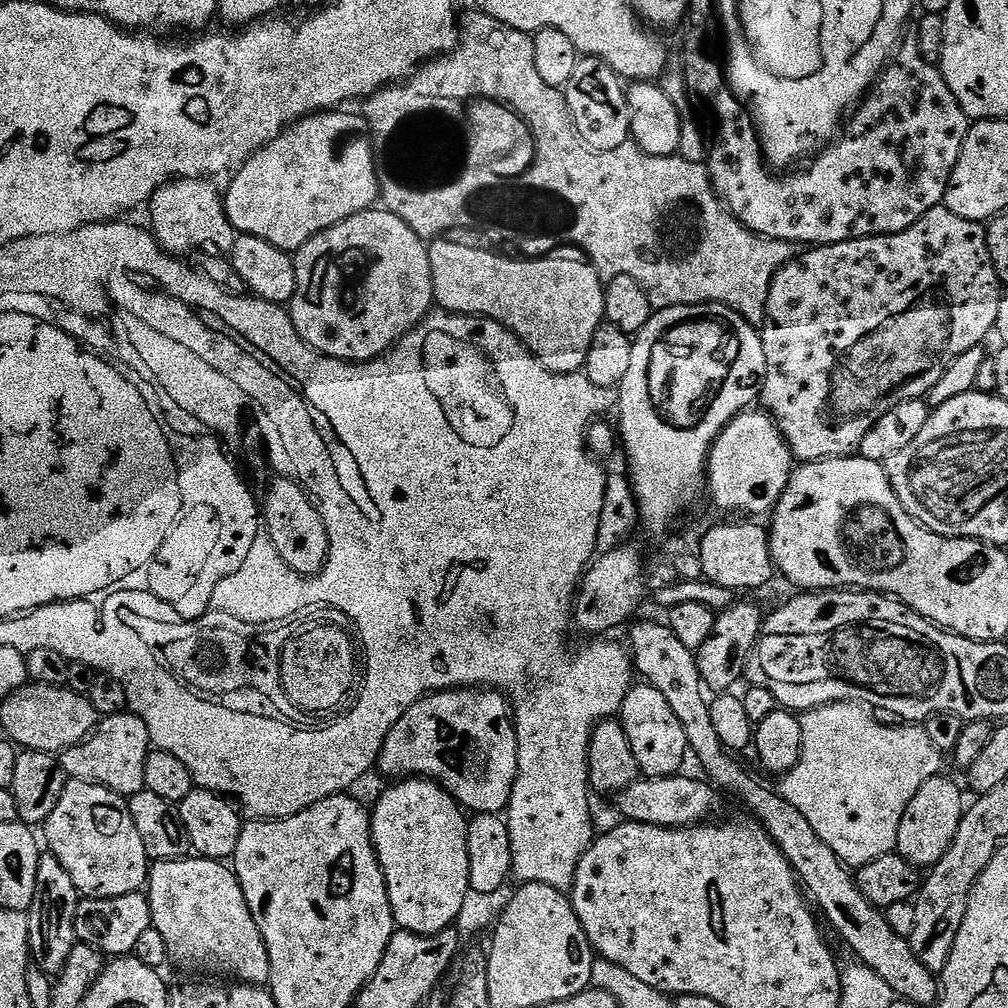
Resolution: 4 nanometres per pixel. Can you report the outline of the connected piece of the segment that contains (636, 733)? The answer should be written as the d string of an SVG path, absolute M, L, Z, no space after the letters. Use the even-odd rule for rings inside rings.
M646 682L629 688L618 719L626 730L626 738L630 738L630 750L634 750L634 758L644 776L674 776L683 769L680 767L684 764L684 755L687 757L690 752L686 730L682 730L682 722L678 722L674 710L670 710L670 702L658 690Z

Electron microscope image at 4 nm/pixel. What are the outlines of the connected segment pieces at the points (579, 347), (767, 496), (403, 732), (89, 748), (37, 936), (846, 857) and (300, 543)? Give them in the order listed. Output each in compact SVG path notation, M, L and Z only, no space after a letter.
M436 238L428 244L428 257L430 258L430 274L432 275L432 295L435 303L445 312L457 312L459 316L485 316L488 320L498 322L502 327L507 328L513 336L519 338L520 343L528 351L535 354L551 372L580 372L586 362L586 354L590 350L590 342L594 334L605 323L604 319L604 284L600 275L591 264L580 260L550 260L554 258L535 258L536 260L511 260L508 256L495 256L484 248L471 248L468 244L459 244L452 238Z
M763 410L741 412L725 426L715 442L706 465L706 488L712 491L712 500L724 512L771 513L782 498L794 471L794 457L791 448L784 441L784 434L775 419Z
M453 688L423 696L393 728L380 751L378 772L388 778L427 778L444 785L460 807L472 814L503 813L508 807L518 774L518 742L514 708L509 697L499 690Z
M125 710L103 717L88 739L59 753L58 759L69 778L101 784L122 797L131 798L145 791L146 758L151 751L152 739L146 730L146 722L142 722L142 718L135 716L132 711Z
M51 854L41 855L38 862L38 882L34 890L34 902L28 909L28 950L35 967L49 974L59 974L70 958L70 950L78 942L74 930L74 918L81 902L80 891L74 886L70 874L58 858Z
M845 702L843 704L823 704L820 708L812 708L809 712L800 716L800 725L802 726L802 754L800 761L796 763L788 772L783 773L779 777L778 791L782 798L786 798L786 802L790 802L790 806L794 806L802 813L810 822L810 826L814 826L818 838L822 838L822 842L826 842L826 846L830 846L830 850L834 850L834 854L838 854L838 858L843 864L855 870L866 866L866 862L874 862L874 858L882 858L883 856L891 856L896 852L896 839L898 838L898 826L902 822L902 814L906 810L906 806L910 806L914 794L918 794L918 790L922 790L922 785L930 782L930 778L941 775L940 760L942 754L934 746L934 742L930 742L930 738L926 738L923 727L920 726L896 726L900 728L891 728L888 724L879 724L872 716L873 713L867 707L861 706L856 702Z
M287 478L273 479L268 497L262 500L262 524L273 540L276 552L298 574L316 576L324 569L330 550L330 538L326 522L322 522L320 509L312 503L312 497L304 491L297 481Z

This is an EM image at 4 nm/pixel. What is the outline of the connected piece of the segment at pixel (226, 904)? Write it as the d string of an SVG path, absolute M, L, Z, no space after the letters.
M185 858L182 860L157 860L151 865L148 873L148 882L146 885L146 895L150 902L150 910L152 911L152 927L158 930L158 934L162 934L163 940L166 941L166 950L168 951L168 959L174 965L181 964L184 968L189 968L192 972L209 972L212 978L231 978L233 981L242 984L254 984L264 986L269 983L268 975L270 974L270 966L268 965L268 951L264 945L262 934L258 930L258 926L254 922L254 918L250 914L250 906L246 906L246 898L242 894L242 886L238 882L235 872L227 863L219 860L205 860L203 858Z

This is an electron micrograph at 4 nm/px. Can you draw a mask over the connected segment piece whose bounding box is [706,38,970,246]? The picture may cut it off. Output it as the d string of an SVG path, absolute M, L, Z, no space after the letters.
M912 38L899 45L894 62L877 76L868 95L851 113L852 121L850 116L848 126L846 124L842 130L844 138L839 137L827 145L806 170L800 168L777 174L768 169L755 123L746 118L740 97L731 90L725 93L725 120L717 122L716 141L711 141L706 157L712 188L729 212L750 231L793 246L819 246L861 240L867 236L893 236L895 232L914 226L914 222L922 219L931 208L943 205L950 174L958 162L962 142L970 127L968 115L962 106L958 106L958 98L954 98L950 86L946 86L939 67L925 62Z

